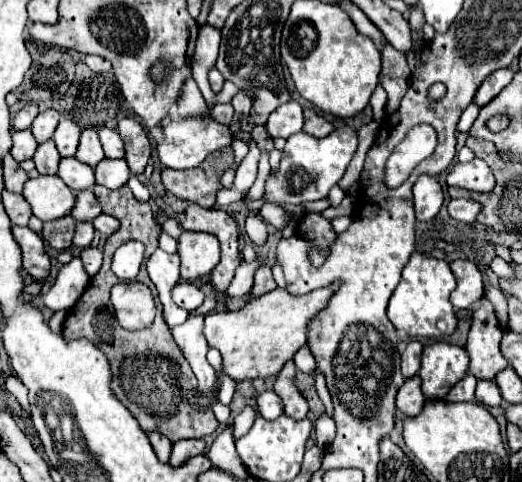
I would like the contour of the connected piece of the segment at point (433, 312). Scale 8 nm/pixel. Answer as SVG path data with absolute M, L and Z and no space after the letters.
M412 253L408 265L402 271L402 281L396 287L388 303L388 319L396 329L406 331L412 337L442 337L456 329L456 315L450 303L450 293L456 289L456 279L446 261Z

